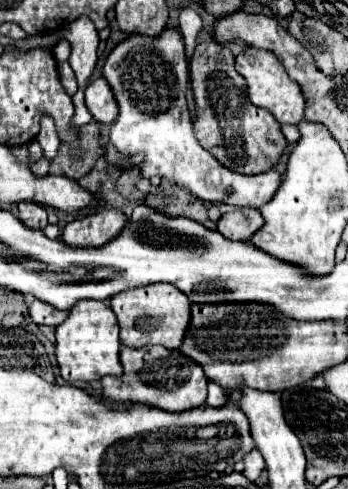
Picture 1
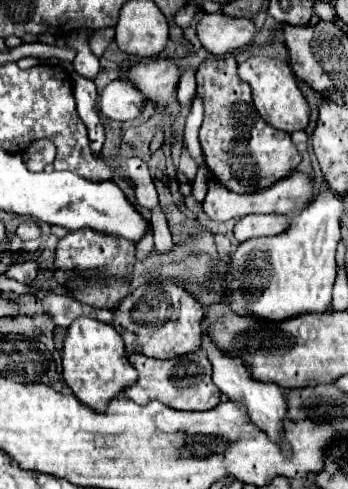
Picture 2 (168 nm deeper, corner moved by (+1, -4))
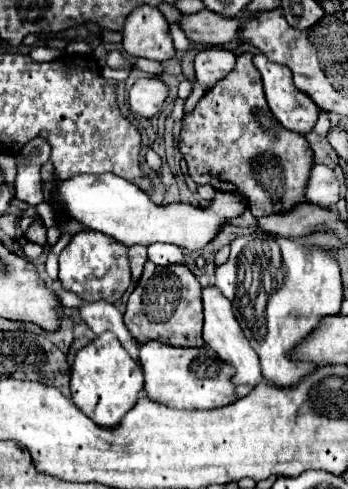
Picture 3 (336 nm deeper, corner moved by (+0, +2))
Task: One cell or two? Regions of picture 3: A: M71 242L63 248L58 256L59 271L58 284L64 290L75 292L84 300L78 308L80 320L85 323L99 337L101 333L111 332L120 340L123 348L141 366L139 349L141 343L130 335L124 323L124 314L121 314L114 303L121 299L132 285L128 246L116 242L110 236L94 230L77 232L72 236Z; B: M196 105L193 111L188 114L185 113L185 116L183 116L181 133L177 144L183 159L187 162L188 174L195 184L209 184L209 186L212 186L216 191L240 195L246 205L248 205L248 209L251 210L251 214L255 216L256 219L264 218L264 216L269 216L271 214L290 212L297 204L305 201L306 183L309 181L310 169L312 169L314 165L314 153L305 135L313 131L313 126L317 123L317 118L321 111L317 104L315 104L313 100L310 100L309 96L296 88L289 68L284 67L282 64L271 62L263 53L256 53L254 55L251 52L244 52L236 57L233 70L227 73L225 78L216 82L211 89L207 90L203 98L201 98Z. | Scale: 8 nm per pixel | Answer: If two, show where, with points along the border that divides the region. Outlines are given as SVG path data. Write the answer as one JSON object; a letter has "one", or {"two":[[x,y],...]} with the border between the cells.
{"A":{"two":[[84,301],[104,299],[113,304]]},"B":{"two":[[253,54],[252,64],[260,74],[264,97],[270,111],[284,127],[304,136]]}}

